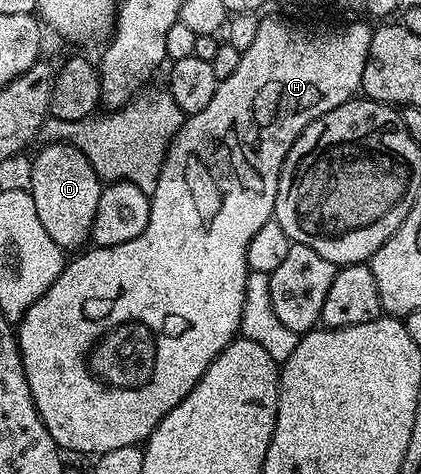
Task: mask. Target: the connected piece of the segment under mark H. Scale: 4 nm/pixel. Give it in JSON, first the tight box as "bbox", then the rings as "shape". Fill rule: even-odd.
{"bbox":[16,18,374,457],"shape":[[[263,18],[256,29],[252,45],[248,45],[248,49],[242,52],[240,65],[236,65],[236,73],[219,82],[212,101],[208,101],[204,109],[185,120],[166,150],[166,159],[162,162],[152,192],[150,216],[148,225],[144,225],[144,233],[140,233],[140,237],[132,237],[132,241],[124,241],[124,245],[94,247],[85,255],[78,255],[74,260],[71,258],[65,264],[60,277],[57,277],[51,287],[22,315],[22,319],[16,324],[16,334],[28,389],[34,398],[39,417],[63,452],[79,451],[82,455],[97,457],[112,449],[145,444],[158,422],[176,405],[180,405],[180,401],[184,401],[184,397],[198,384],[200,377],[204,377],[208,365],[212,365],[216,356],[239,334],[248,274],[246,250],[252,237],[256,237],[260,228],[274,218],[280,169],[302,130],[313,119],[324,117],[324,113],[355,98],[362,86],[364,61],[368,61],[368,45],[374,33],[369,22],[350,22],[354,23],[342,23],[339,27],[301,27],[300,24],[289,23],[286,19]]]}

